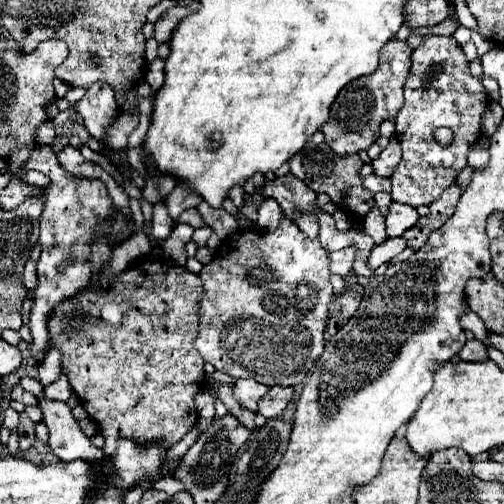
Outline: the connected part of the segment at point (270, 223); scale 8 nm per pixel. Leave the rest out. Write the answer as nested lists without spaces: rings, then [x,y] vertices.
[[[266,198],[258,208],[258,226],[264,230],[274,230],[282,220],[282,209],[274,198]]]

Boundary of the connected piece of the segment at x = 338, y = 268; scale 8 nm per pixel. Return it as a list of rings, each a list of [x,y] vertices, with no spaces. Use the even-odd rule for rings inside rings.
[[[346,246],[344,250],[338,250],[338,252],[332,252],[330,254],[330,260],[332,260],[332,266],[330,266],[330,272],[332,274],[340,274],[340,276],[348,276],[352,272],[352,258],[356,254],[352,254],[352,246]]]

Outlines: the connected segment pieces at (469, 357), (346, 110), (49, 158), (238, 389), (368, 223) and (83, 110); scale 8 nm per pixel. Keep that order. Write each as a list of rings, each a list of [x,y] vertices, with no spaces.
[[[470,340],[462,348],[462,360],[466,360],[466,362],[486,362],[488,350],[480,340]]]
[[[392,38],[380,50],[380,66],[376,68],[376,72],[352,80],[348,86],[344,86],[338,92],[330,108],[330,120],[320,128],[324,132],[326,144],[336,154],[346,156],[346,154],[356,154],[360,150],[366,150],[370,144],[376,142],[380,122],[396,118],[396,112],[404,104],[402,84],[410,72],[410,54],[412,50],[406,46],[406,42]]]
[[[36,146],[28,168],[40,170],[52,178],[48,186],[46,206],[40,214],[40,246],[42,254],[37,262],[37,287],[34,290],[34,306],[30,314],[30,330],[32,330],[32,356],[40,364],[44,358],[44,350],[48,348],[48,330],[46,330],[46,316],[48,312],[60,304],[62,300],[74,296],[78,290],[86,288],[92,282],[92,268],[90,268],[90,238],[96,230],[96,220],[108,218],[114,206],[108,200],[106,186],[100,180],[86,180],[76,178],[64,172],[56,160],[56,154],[50,146]]]
[[[236,380],[234,384],[234,398],[240,406],[256,412],[258,400],[268,392],[268,386],[256,382],[256,380]]]
[[[372,206],[372,210],[364,216],[364,230],[368,236],[372,236],[376,244],[382,244],[388,238],[386,228],[384,228],[384,216],[380,214],[376,206]]]
[[[94,82],[84,98],[76,104],[76,112],[82,116],[86,130],[90,136],[102,142],[102,136],[108,124],[118,116],[118,104],[114,100],[114,92],[106,82]]]

